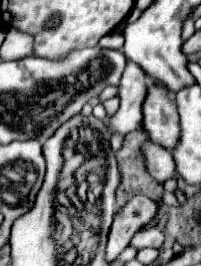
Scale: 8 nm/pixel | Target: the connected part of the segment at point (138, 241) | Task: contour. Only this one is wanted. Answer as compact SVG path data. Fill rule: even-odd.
M148 229L148 231L138 231L134 237L132 237L132 243L130 245L134 245L134 247L138 247L138 249L142 249L142 247L156 247L156 249L160 249L162 247L162 243L164 243L164 239L166 239L166 235L160 231L160 229Z

